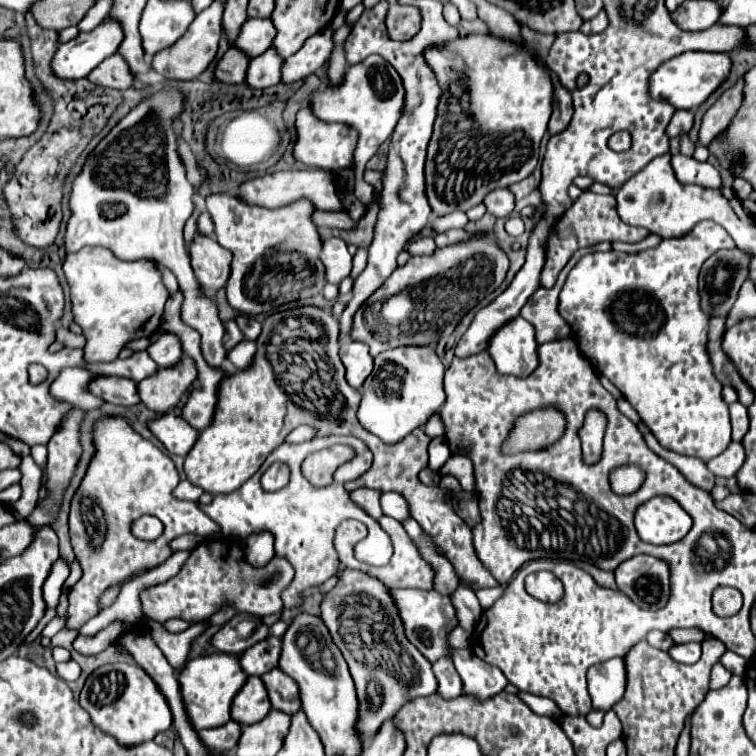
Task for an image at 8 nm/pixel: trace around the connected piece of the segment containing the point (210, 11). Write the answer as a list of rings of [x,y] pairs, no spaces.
[[[212,2],[212,6],[208,6],[204,12],[200,12],[194,18],[194,22],[184,32],[184,38],[180,38],[180,42],[176,42],[170,48],[164,48],[158,54],[154,54],[152,68],[158,74],[162,74],[166,80],[194,80],[198,74],[202,74],[208,68],[208,64],[212,62],[212,58],[216,56],[216,50],[218,50],[222,10],[224,8],[222,8],[220,2]]]

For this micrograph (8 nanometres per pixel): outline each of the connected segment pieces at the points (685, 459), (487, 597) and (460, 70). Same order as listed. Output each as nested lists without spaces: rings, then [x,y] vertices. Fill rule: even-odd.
[[[640,422],[640,430],[644,432],[644,438],[646,438],[648,446],[650,446],[656,454],[660,454],[664,460],[668,460],[670,464],[674,464],[674,466],[680,470],[680,474],[682,474],[688,482],[692,482],[694,486],[700,486],[702,490],[712,492],[712,488],[714,488],[714,476],[708,472],[708,468],[704,466],[704,462],[696,460],[696,457],[693,456],[685,456],[676,454],[676,452],[670,452],[670,450],[664,450],[664,448],[656,442],[656,438],[652,438],[652,432],[644,426],[643,422]]]
[[[496,586],[496,588],[482,588],[482,590],[476,592],[476,596],[478,596],[482,608],[490,608],[490,606],[492,606],[500,596],[502,596],[502,592],[504,592],[504,586]]]
[[[474,34],[446,46],[434,46],[426,52],[426,60],[444,90],[428,146],[426,194],[436,216],[446,216],[448,212],[458,210],[458,206],[462,212],[474,208],[494,188],[508,188],[534,172],[540,158],[540,140],[552,114],[552,82],[544,68],[534,60],[534,50],[488,34]]]

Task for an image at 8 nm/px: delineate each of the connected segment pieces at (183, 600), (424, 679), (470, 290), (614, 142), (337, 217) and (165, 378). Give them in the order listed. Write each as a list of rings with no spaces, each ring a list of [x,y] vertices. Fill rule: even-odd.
[[[230,538],[204,540],[200,546],[192,550],[190,558],[184,562],[184,566],[176,576],[172,576],[168,582],[150,586],[140,592],[142,614],[144,618],[160,624],[168,618],[180,618],[192,624],[208,620],[226,602],[232,602],[238,612],[252,616],[276,614],[282,610],[280,592],[290,584],[292,576],[294,570],[284,558],[272,558],[264,568],[252,568],[244,560],[244,552],[238,540]],[[264,580],[270,580],[268,586],[260,586],[260,582]]]
[[[340,568],[336,586],[324,596],[322,620],[328,626],[334,644],[348,662],[350,674],[356,682],[360,702],[360,718],[356,734],[362,742],[376,734],[376,730],[390,720],[412,698],[436,692],[436,678],[430,662],[408,642],[396,606],[388,596],[388,588],[360,570]]]
[[[476,234],[468,242],[440,248],[434,256],[412,256],[360,306],[354,314],[350,338],[368,344],[372,356],[396,346],[436,344],[440,336],[454,332],[468,310],[502,284],[506,272],[508,258],[496,246],[494,236],[488,234]]]
[[[620,131],[613,134],[609,141],[608,146],[616,152],[624,152],[630,148],[632,139],[627,131]]]
[[[318,210],[312,212],[312,222],[320,228],[354,228],[354,220],[342,210],[342,212],[330,212],[330,210]]]
[[[184,354],[184,362],[180,362],[180,366],[172,366],[168,370],[158,368],[152,378],[138,382],[140,400],[154,412],[168,412],[196,380],[196,374],[196,364]]]

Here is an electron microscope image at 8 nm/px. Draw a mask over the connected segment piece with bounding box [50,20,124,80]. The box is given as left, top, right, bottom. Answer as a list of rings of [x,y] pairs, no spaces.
[[[104,20],[90,32],[82,32],[58,46],[50,66],[58,78],[86,78],[104,58],[112,56],[124,34],[116,22]]]

